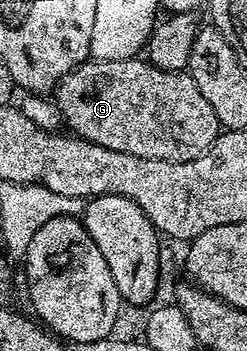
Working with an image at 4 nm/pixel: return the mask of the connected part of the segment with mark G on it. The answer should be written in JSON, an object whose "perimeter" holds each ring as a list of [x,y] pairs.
{"perimeter":[[[141,57],[132,59],[93,59],[81,63],[55,88],[55,106],[66,128],[78,139],[86,139],[107,149],[126,151],[135,157],[151,157],[155,161],[191,161],[202,155],[217,140],[222,130],[207,97],[199,93],[199,85],[184,70],[165,72]]]}

